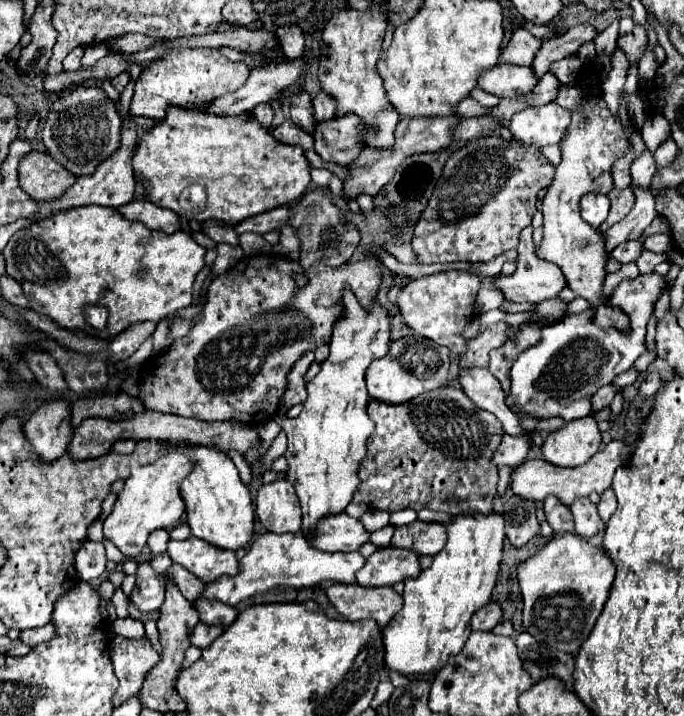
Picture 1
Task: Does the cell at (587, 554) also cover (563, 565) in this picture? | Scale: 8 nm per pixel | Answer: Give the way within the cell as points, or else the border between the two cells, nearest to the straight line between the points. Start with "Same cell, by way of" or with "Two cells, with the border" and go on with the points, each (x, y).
Same cell, by way of (576, 566)

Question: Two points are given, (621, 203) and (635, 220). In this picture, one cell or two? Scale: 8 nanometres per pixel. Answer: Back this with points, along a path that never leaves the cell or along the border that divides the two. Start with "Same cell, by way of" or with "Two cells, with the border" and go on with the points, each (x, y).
Two cells, with the border (601, 232), (606, 232), (608, 227), (611, 227), (614, 223), (619, 223), (632, 210), (635, 203), (635, 195), (631, 187)

